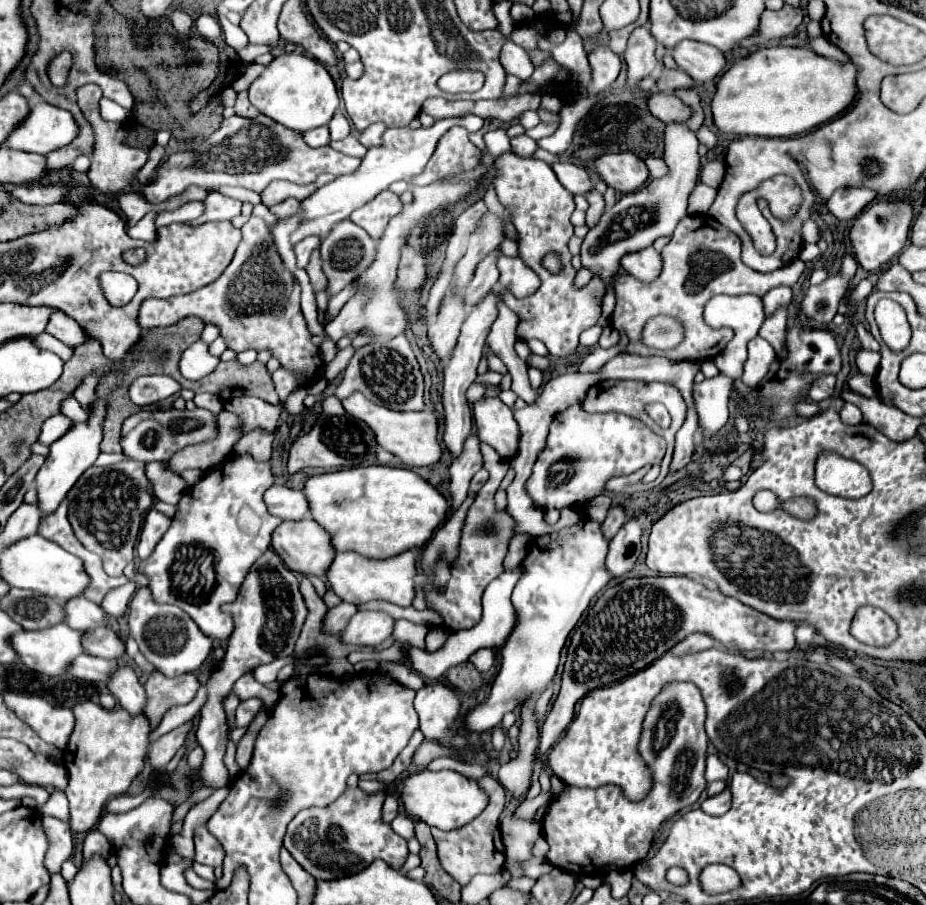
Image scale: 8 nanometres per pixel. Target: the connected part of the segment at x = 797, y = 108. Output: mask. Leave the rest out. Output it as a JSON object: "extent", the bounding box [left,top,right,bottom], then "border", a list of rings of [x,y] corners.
{"extent":[713,46,857,138],"border":[[[775,46],[761,48],[747,58],[737,60],[717,82],[713,96],[713,120],[721,132],[735,136],[765,136],[765,138],[791,138],[821,126],[841,112],[845,112],[857,94],[857,68],[849,62],[825,58],[807,46]]]}

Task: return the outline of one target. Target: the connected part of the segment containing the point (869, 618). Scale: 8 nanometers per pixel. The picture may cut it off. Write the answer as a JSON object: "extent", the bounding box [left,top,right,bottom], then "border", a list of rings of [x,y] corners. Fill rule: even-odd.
{"extent":[851,606,897,646],"border":[[[861,606],[851,622],[853,638],[869,646],[887,646],[897,640],[897,624],[875,606]]]}

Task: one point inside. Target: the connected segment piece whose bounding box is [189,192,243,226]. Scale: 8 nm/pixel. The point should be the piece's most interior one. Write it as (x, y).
(219, 207)

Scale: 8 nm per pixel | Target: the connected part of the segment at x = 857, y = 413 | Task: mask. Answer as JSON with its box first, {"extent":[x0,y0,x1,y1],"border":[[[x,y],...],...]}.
{"extent":[841,404,861,424],"border":[[[845,404],[841,408],[841,420],[845,424],[859,424],[861,422],[861,410],[855,404]]]}

